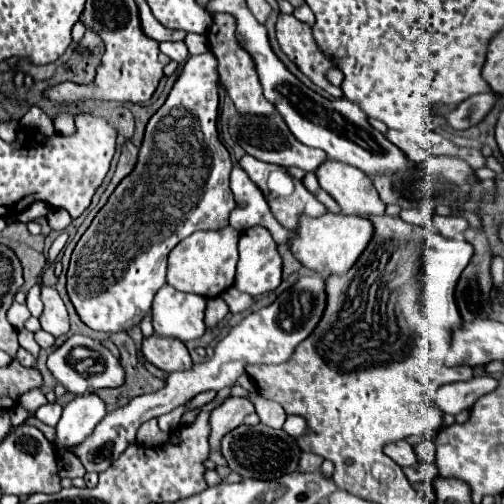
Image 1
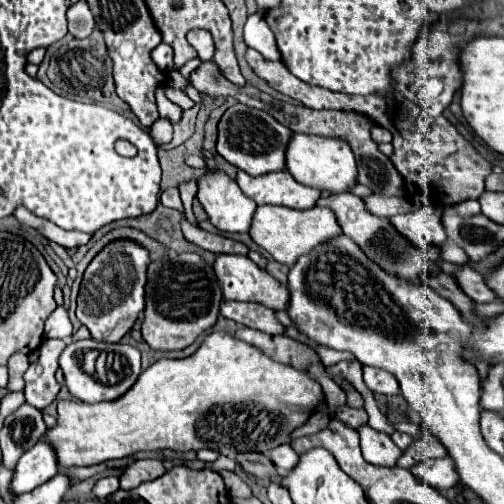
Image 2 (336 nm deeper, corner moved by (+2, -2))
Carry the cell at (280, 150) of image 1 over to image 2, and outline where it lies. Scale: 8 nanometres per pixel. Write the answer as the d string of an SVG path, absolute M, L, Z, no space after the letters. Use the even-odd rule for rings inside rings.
M232 105L226 109L218 123L218 141L216 141L216 151L234 167L246 171L252 177L280 171L284 169L284 157L286 157L286 147L290 141L292 131L278 123L272 115L266 111L258 111L246 105Z

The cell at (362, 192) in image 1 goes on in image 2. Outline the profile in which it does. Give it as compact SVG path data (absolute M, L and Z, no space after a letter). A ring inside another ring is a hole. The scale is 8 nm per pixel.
M292 133L286 151L286 171L290 171L290 175L302 185L328 189L332 193L344 193L356 183L356 161L348 143L344 143L342 139L328 139L320 135Z

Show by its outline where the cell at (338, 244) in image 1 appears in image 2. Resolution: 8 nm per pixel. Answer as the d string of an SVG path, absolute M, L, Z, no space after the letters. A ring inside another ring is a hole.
M260 205L254 211L254 219L250 223L250 237L256 245L266 249L278 263L294 265L298 257L306 255L310 249L314 249L318 243L324 243L336 235L342 233L336 217L332 211L324 207L312 207L312 209L288 209L288 207L276 207L276 205Z

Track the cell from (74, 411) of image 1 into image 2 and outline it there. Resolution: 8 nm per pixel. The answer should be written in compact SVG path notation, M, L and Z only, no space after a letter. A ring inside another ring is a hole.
M42 439L38 441L32 449L28 449L20 461L16 463L14 477L10 481L10 493L14 497L22 493L30 493L38 485L46 483L58 473L58 463L56 463L56 453L52 447Z

